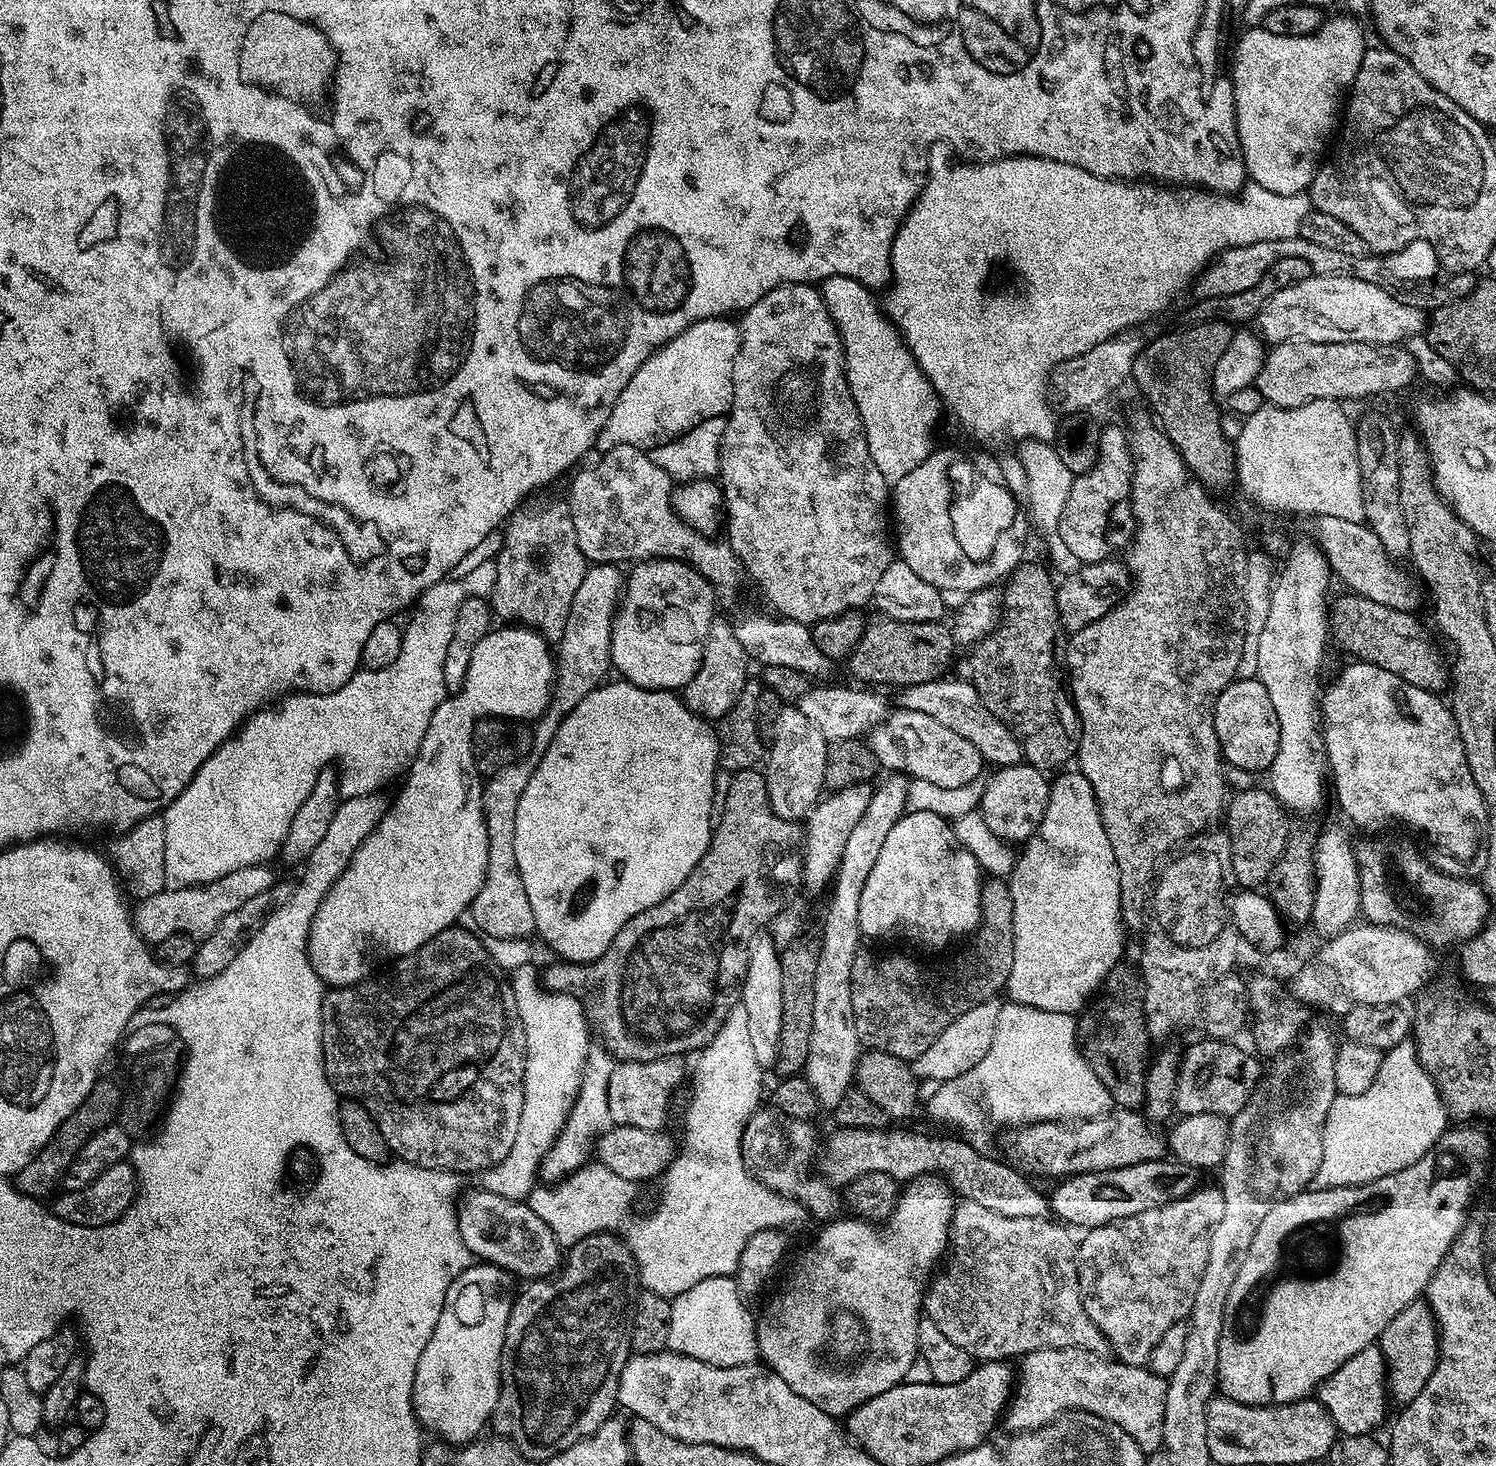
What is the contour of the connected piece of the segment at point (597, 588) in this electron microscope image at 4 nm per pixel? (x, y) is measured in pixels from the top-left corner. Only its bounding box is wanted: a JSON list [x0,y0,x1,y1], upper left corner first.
[470,564,626,940]

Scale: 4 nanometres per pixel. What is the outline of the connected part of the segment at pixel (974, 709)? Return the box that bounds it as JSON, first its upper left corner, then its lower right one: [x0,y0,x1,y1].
[899,679,1022,766]

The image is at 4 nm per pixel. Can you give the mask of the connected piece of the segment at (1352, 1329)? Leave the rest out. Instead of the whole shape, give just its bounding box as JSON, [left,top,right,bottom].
[1216,1126,1480,1406]

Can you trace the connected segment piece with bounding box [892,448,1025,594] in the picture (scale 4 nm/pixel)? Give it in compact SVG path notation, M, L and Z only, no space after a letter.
M935 449L921 466L914 467L909 474L900 478L892 488L892 520L897 553L914 570L914 574L940 591L971 594L999 583L996 581L1010 576L1013 569L1019 567L1022 560L1020 526L1025 517L1018 514L1007 531L998 536L988 558L990 566L946 566L946 538L953 538L954 535L950 512L953 489L949 467L955 458L955 453Z

